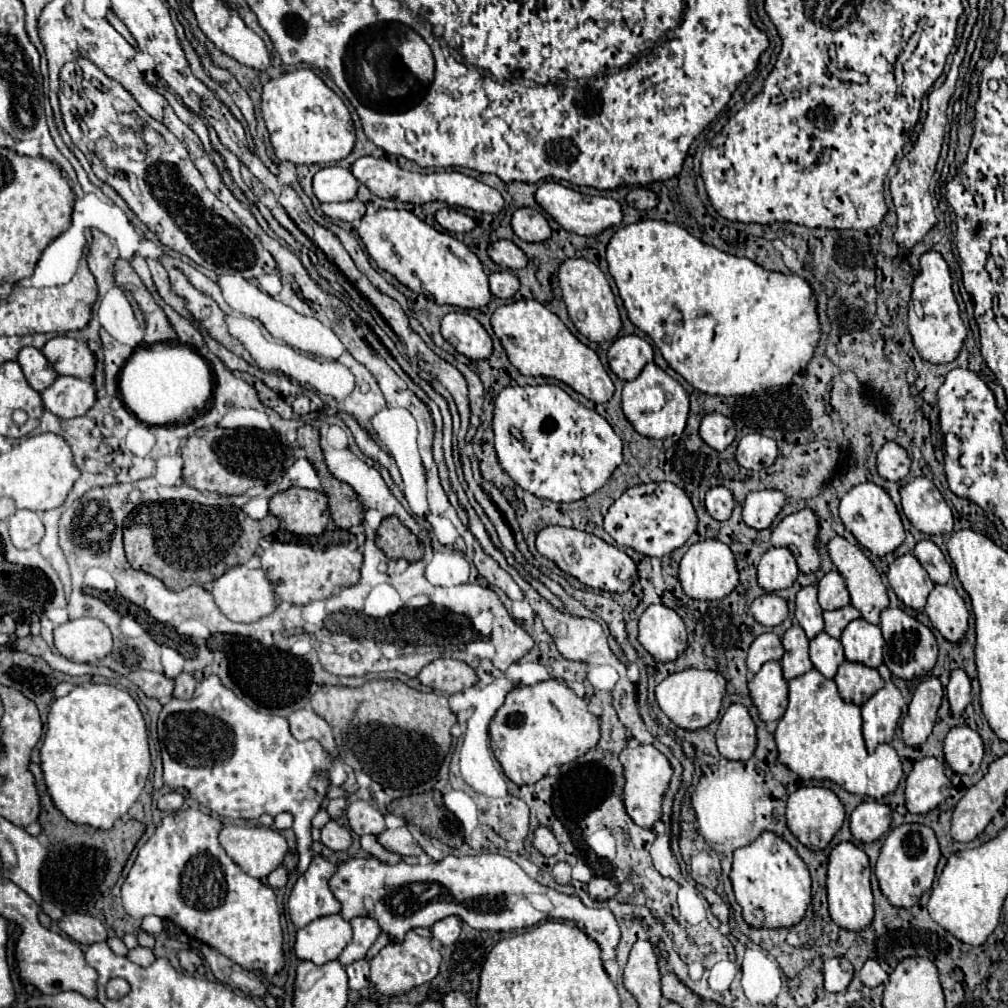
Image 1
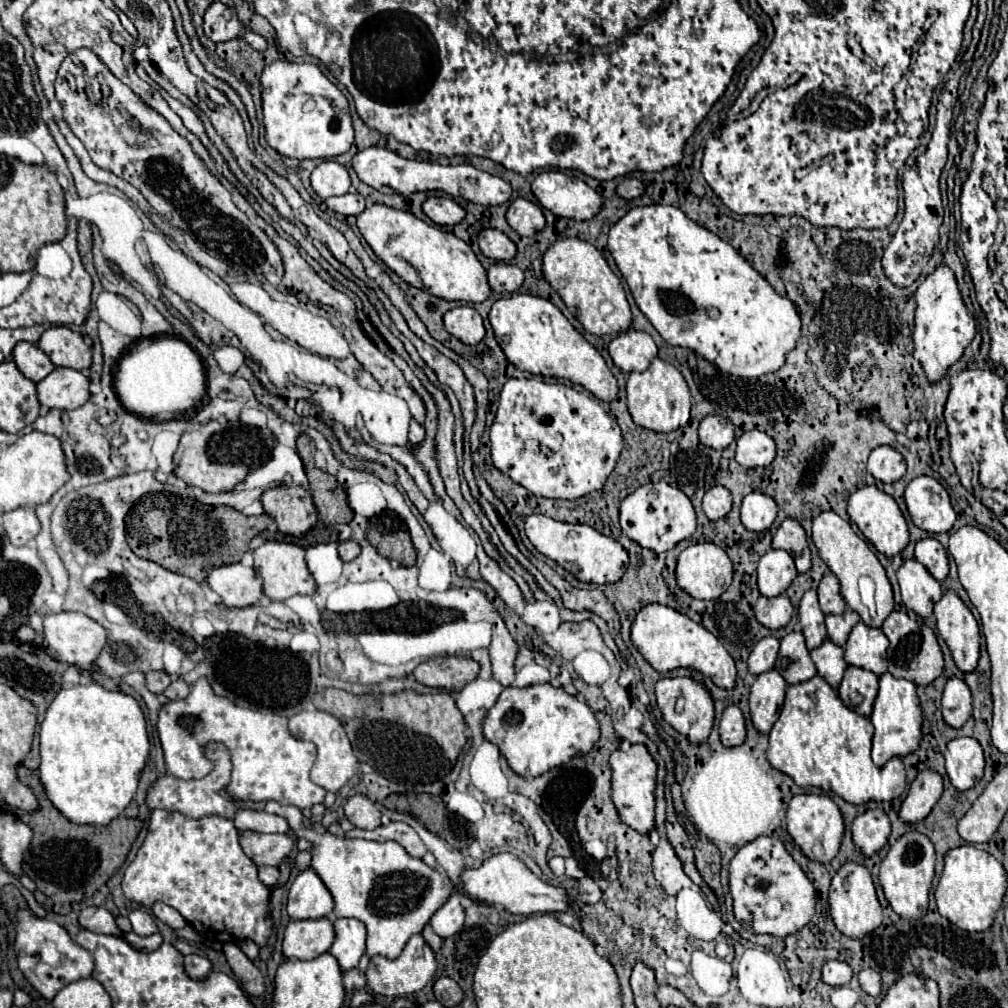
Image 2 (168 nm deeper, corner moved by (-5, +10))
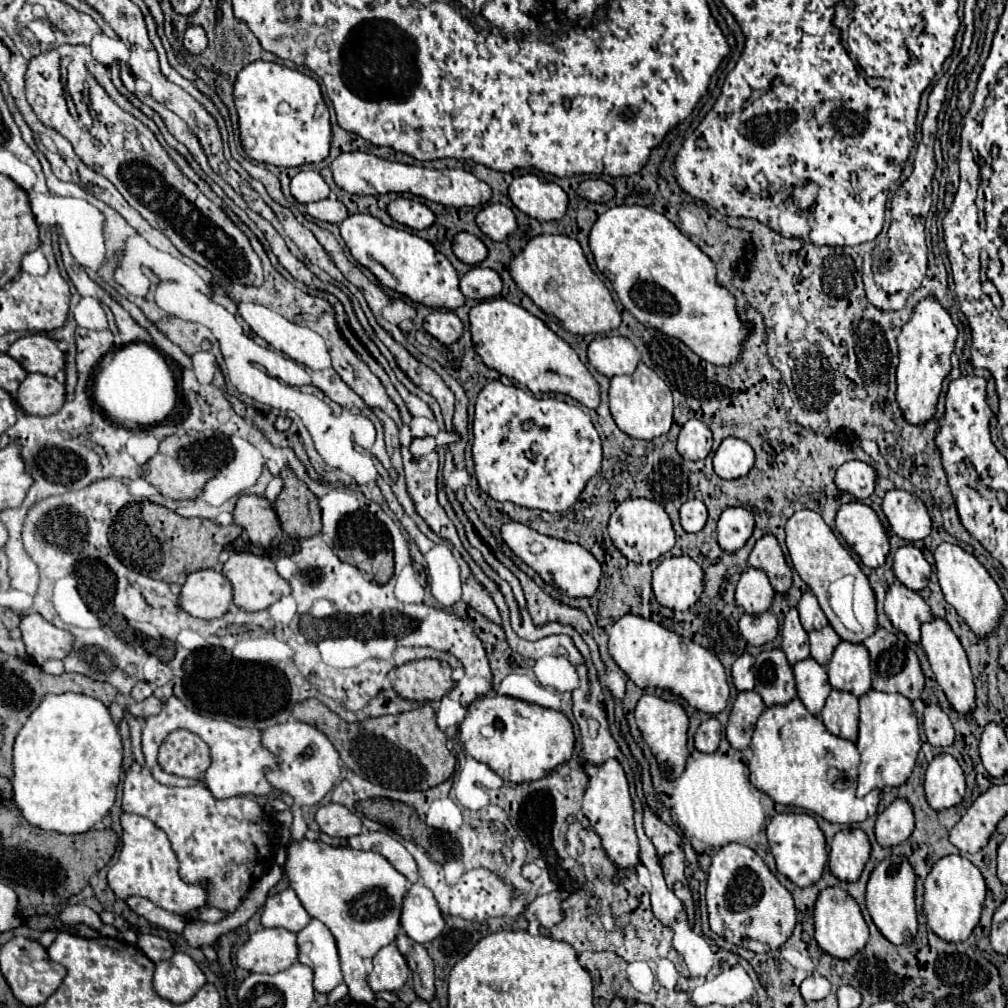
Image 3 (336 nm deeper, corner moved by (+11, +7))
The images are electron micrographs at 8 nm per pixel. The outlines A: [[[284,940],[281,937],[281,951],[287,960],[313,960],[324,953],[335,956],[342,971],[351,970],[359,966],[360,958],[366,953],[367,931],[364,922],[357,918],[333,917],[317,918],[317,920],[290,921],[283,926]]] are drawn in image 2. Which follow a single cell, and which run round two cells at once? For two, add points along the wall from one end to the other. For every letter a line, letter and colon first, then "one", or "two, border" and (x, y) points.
A: two, border (335, 919), (333, 921), (335, 937), (328, 948), (329, 952)

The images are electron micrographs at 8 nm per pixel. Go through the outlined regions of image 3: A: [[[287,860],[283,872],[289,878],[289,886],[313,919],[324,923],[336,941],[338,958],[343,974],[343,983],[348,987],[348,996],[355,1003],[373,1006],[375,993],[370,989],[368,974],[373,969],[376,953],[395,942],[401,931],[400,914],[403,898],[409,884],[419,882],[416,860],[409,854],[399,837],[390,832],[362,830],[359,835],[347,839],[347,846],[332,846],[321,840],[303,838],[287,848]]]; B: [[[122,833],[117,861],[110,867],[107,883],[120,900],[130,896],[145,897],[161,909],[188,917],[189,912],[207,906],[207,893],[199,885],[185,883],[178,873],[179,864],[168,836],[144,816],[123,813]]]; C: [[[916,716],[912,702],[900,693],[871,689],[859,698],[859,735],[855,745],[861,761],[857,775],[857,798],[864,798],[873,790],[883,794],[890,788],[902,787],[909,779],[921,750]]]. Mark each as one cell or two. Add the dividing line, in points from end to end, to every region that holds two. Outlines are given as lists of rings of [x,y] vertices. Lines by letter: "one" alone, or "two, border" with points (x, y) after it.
A: two, border (347, 846), (349, 845), (359, 850), (379, 852), (409, 883)
B: one
C: one

